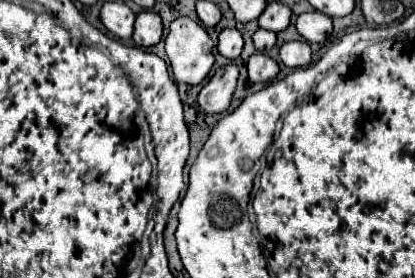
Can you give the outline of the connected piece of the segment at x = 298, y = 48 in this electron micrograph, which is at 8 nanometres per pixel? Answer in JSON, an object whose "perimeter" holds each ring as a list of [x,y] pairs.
{"perimeter":[[[289,41],[289,43],[283,43],[279,57],[287,67],[301,69],[311,63],[311,49],[305,41]]]}

